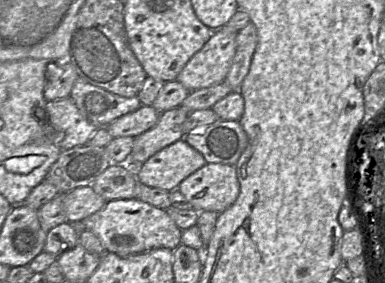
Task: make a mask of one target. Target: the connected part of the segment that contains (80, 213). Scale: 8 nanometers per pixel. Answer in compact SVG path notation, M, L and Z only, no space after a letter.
M91 186L75 188L64 194L67 221L82 221L104 207L106 201Z

